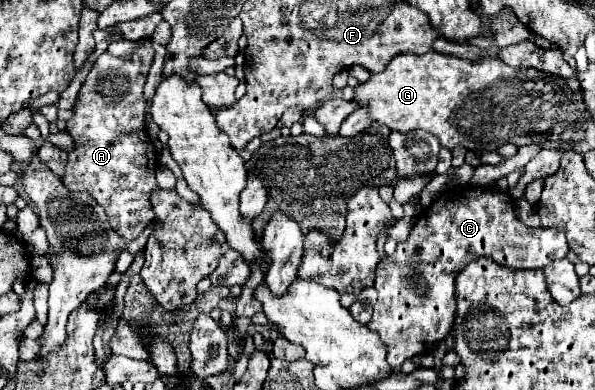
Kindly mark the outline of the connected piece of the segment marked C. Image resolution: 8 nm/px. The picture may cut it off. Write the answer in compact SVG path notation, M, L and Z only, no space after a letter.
M468 186L450 189L447 194L449 199L439 199L439 203L432 203L431 207L422 210L421 217L411 229L411 237L397 245L391 257L383 257L375 271L373 287L377 289L379 297L367 327L375 331L387 345L387 363L395 373L401 371L403 361L413 359L417 353L429 351L435 347L435 343L443 341L451 333L455 321L455 277L465 269L467 263L491 255L497 263L503 263L511 269L543 269L551 261L563 259L569 251L563 231L557 231L555 227L531 229L523 225L513 211L511 197L505 193L495 192L489 187Z

